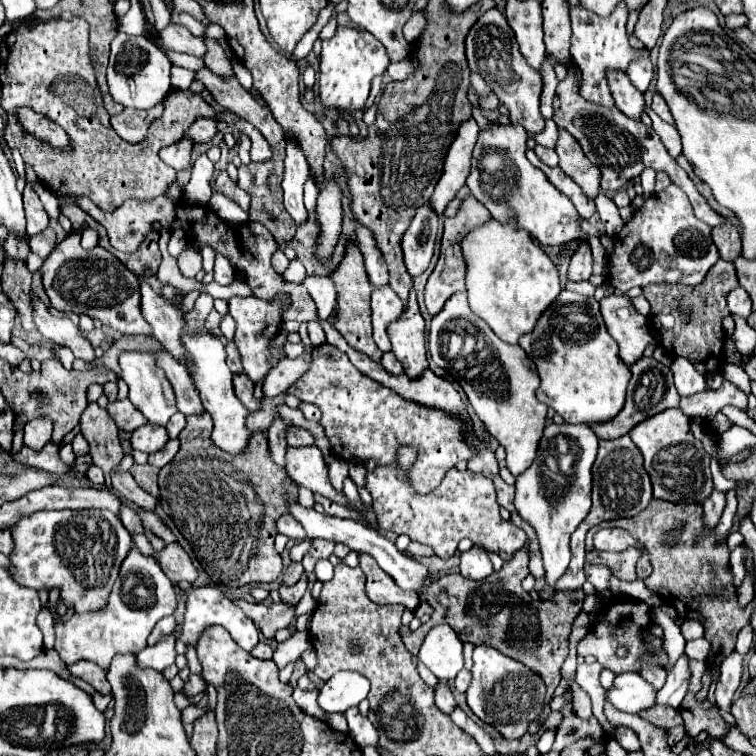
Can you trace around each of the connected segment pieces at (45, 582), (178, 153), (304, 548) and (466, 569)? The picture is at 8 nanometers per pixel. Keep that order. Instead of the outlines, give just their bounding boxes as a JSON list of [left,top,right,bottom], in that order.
[[7,509,133,613],[159,137,193,171],[289,539,309,563],[459,547,493,581]]

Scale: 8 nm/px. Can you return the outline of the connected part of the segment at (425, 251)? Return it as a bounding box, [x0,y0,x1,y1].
[403,205,437,277]

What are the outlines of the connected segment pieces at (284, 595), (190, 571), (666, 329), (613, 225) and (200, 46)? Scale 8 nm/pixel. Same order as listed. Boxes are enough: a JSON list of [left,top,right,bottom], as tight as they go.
[[279,575,309,607],[157,543,197,583],[643,261,737,371],[593,193,623,237],[159,25,207,59]]

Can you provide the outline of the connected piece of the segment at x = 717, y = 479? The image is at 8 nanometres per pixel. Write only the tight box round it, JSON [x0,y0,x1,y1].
[710,456,745,491]

